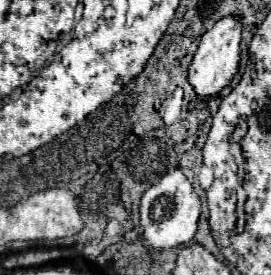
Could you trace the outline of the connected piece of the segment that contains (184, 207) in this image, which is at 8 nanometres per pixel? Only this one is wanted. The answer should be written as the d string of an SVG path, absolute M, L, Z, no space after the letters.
M175 168L169 174L165 174L141 198L139 216L141 216L145 246L153 252L161 252L161 250L169 250L169 248L187 244L197 232L197 220L201 214L199 206L201 206L199 196L193 190L191 180L183 174L181 168Z

